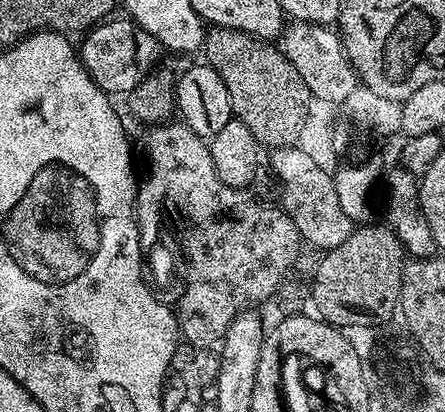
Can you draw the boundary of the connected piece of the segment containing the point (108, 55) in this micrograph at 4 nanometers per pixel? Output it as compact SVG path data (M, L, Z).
M105 19L99 25L93 25L83 34L84 42L79 42L78 52L90 79L102 92L109 95L121 93L127 95L142 83L159 66L162 47L154 35L142 31L142 27L131 19L112 21Z

